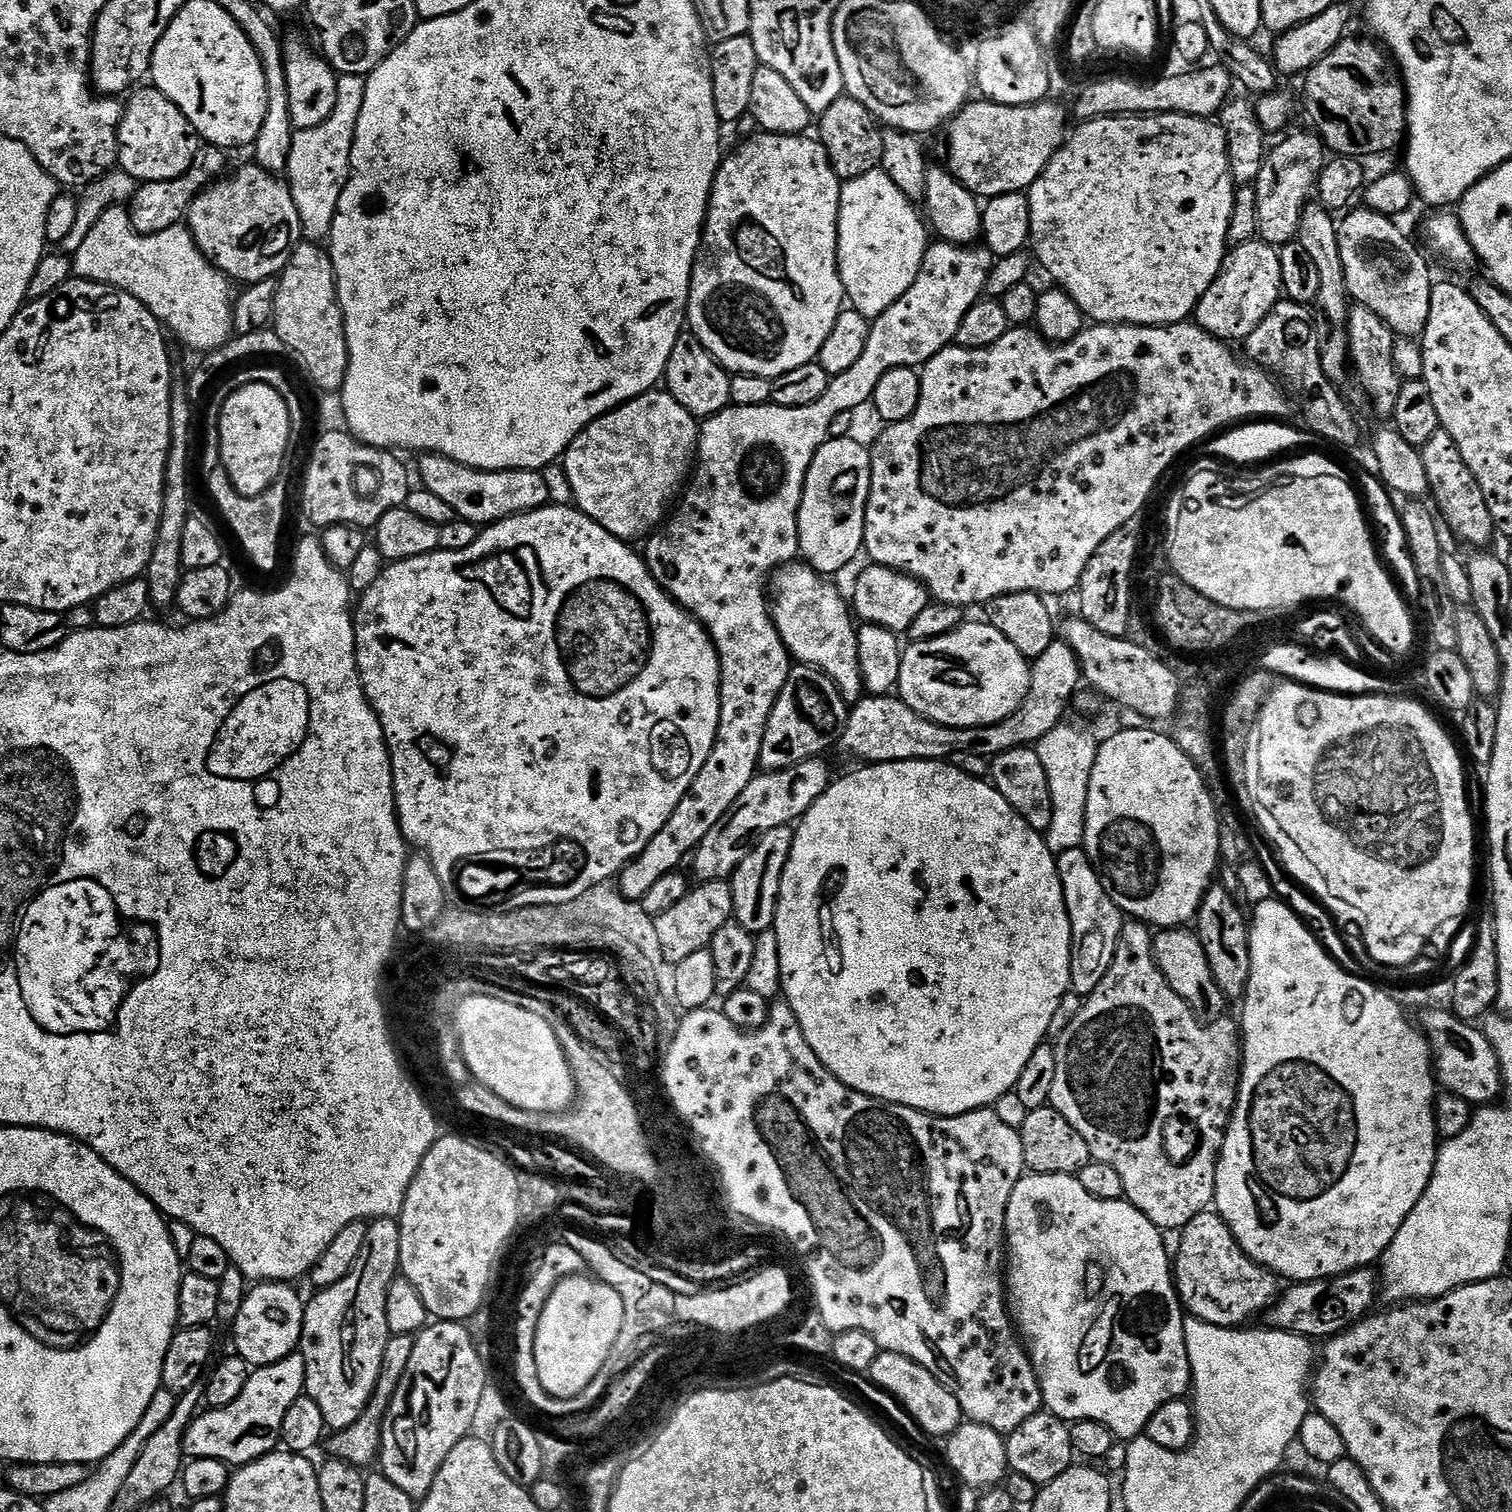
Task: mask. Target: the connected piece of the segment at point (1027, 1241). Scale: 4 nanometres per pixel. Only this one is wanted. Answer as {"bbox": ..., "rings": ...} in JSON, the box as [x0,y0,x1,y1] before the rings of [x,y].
{"bbox":[1004,1174,1192,1442],"rings":[[[1025,1174],[1014,1186],[1010,1202],[1006,1206],[1004,1223],[1006,1241],[1006,1303],[1018,1329],[1021,1341],[1030,1349],[1032,1369],[1040,1383],[1043,1407],[1053,1416],[1065,1422],[1093,1420],[1102,1422],[1120,1442],[1131,1442],[1145,1435],[1150,1418],[1158,1406],[1166,1406],[1171,1400],[1183,1400],[1192,1387],[1190,1358],[1186,1350],[1184,1321],[1186,1309],[1180,1302],[1174,1283],[1174,1268],[1164,1245],[1164,1234],[1156,1228],[1134,1205],[1127,1200],[1103,1200],[1086,1194],[1082,1182],[1076,1176],[1037,1176]]]}

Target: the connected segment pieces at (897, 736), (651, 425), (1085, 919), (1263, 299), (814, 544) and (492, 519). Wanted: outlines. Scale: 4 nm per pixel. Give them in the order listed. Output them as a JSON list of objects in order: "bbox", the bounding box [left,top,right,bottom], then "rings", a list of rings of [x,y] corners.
[{"bbox":[838,638,1082,765],"rings":[[[1060,638],[1052,641],[1052,645],[1047,648],[1046,654],[1042,654],[1037,660],[1031,661],[1030,667],[1032,677],[1022,706],[1018,706],[1016,713],[1007,716],[1002,722],[988,724],[984,728],[947,728],[941,724],[935,724],[933,720],[927,720],[926,717],[918,715],[914,710],[910,710],[910,706],[906,706],[906,702],[900,699],[899,695],[865,695],[863,700],[851,705],[844,733],[838,741],[838,748],[841,748],[846,755],[860,760],[856,762],[869,765],[906,762],[907,760],[944,760],[951,758],[956,752],[973,752],[979,756],[991,758],[1006,750],[1034,746],[1042,738],[1046,738],[1046,734],[1050,734],[1050,730],[1054,730],[1067,717],[1064,715],[1067,714],[1068,708],[1070,712],[1070,705],[1081,687],[1079,684],[1082,684],[1082,673],[1080,671],[1080,659],[1074,654],[1074,650],[1070,650],[1070,646]]]},{"bbox":[562,390,699,542],"rings":[[[667,390],[645,392],[643,396],[598,417],[585,432],[574,438],[562,457],[566,478],[570,478],[575,507],[598,522],[598,526],[610,530],[610,534],[618,539],[625,542],[643,541],[665,523],[670,509],[677,503],[693,471],[699,438],[697,417],[687,412]]]},{"bbox":[1056,848,1126,998],"rings":[[[1083,848],[1066,850],[1056,856],[1058,878],[1062,882],[1062,894],[1070,918],[1072,931],[1072,957],[1070,958],[1071,991],[1086,998],[1098,990],[1098,982],[1106,978],[1106,970],[1114,962],[1118,938],[1126,917],[1120,907],[1110,898],[1098,870],[1090,862],[1088,853]]]},{"bbox":[1194,238,1283,342],"rings":[[[1259,238],[1237,244],[1225,255],[1218,278],[1198,302],[1194,323],[1219,340],[1244,342],[1282,300],[1283,290],[1279,251]]]},{"bbox":[798,435,872,578],"rings":[[[851,435],[843,436],[837,440],[831,438],[824,441],[823,446],[814,454],[814,462],[810,462],[810,470],[806,474],[806,482],[802,490],[802,502],[798,510],[798,538],[800,539],[800,556],[803,563],[811,566],[815,572],[819,572],[825,578],[835,577],[835,572],[840,572],[856,555],[861,555],[864,546],[864,523],[866,522],[866,506],[870,494],[870,482],[872,481],[872,454],[867,447],[863,448],[858,441],[852,440]]]},{"bbox":[419,454,549,526],"rings":[[[431,454],[421,455],[419,460],[419,483],[426,490],[430,490],[430,494],[443,498],[461,520],[487,526],[511,516],[521,516],[523,512],[533,512],[535,508],[545,507],[549,503],[546,478],[540,470],[483,472],[477,468],[462,466],[445,456]]]}]

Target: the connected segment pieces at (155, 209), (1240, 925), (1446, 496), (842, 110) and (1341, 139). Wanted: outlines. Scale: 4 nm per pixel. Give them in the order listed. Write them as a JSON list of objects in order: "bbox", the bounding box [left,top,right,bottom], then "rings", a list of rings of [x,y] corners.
[{"bbox":[128,144,227,235],"rings":[[[204,144],[196,155],[194,163],[185,175],[177,179],[163,180],[162,182],[143,181],[128,203],[131,226],[140,235],[161,233],[181,223],[188,215],[189,206],[192,205],[197,194],[204,191],[209,184],[219,179],[226,171],[227,153],[214,144]]]},{"bbox":[1194,886,1250,1002],"rings":[[[1213,886],[1204,895],[1194,921],[1194,931],[1202,942],[1202,950],[1206,950],[1214,982],[1218,982],[1218,990],[1222,990],[1225,1001],[1228,1002],[1243,1001],[1244,991],[1250,982],[1250,920],[1236,903],[1237,897],[1231,896],[1225,888]]]},{"bbox":[1420,430,1496,550],"rings":[[[1443,430],[1436,432],[1430,442],[1426,442],[1420,449],[1422,466],[1426,466],[1428,491],[1431,499],[1436,499],[1435,507],[1440,507],[1439,515],[1444,515],[1443,523],[1464,544],[1473,544],[1476,550],[1484,550],[1496,532],[1496,524],[1490,514],[1490,506],[1482,494],[1482,486],[1470,474],[1470,466],[1466,466],[1466,458],[1462,458],[1462,450],[1458,450],[1458,442],[1450,438],[1450,434]]]},{"bbox":[818,94,884,182],"rings":[[[847,94],[841,96],[838,102],[834,102],[834,106],[830,106],[830,110],[819,113],[818,128],[819,124],[820,133],[818,133],[818,139],[820,145],[826,150],[830,166],[841,182],[847,182],[854,178],[862,178],[862,174],[870,174],[880,168],[884,132],[876,117],[872,116],[860,102],[852,99],[852,97]]]},{"bbox":[1302,39,1408,157],"rings":[[[1341,39],[1340,44],[1306,74],[1302,108],[1312,119],[1315,135],[1331,151],[1333,148],[1337,157],[1380,156],[1405,143],[1408,93],[1399,67],[1379,43],[1371,39],[1348,39]]]}]

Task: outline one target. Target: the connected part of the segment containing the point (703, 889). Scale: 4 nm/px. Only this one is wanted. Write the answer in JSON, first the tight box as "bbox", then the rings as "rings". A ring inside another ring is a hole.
{"bbox":[654,880,733,965],"rings":[[[705,880],[697,883],[688,891],[686,898],[682,898],[682,902],[677,902],[670,906],[670,910],[655,917],[654,923],[662,954],[669,963],[676,965],[682,962],[682,958],[690,958],[690,954],[698,954],[698,950],[707,948],[714,934],[718,934],[718,929],[733,919],[733,906],[732,886],[728,880]]]}

